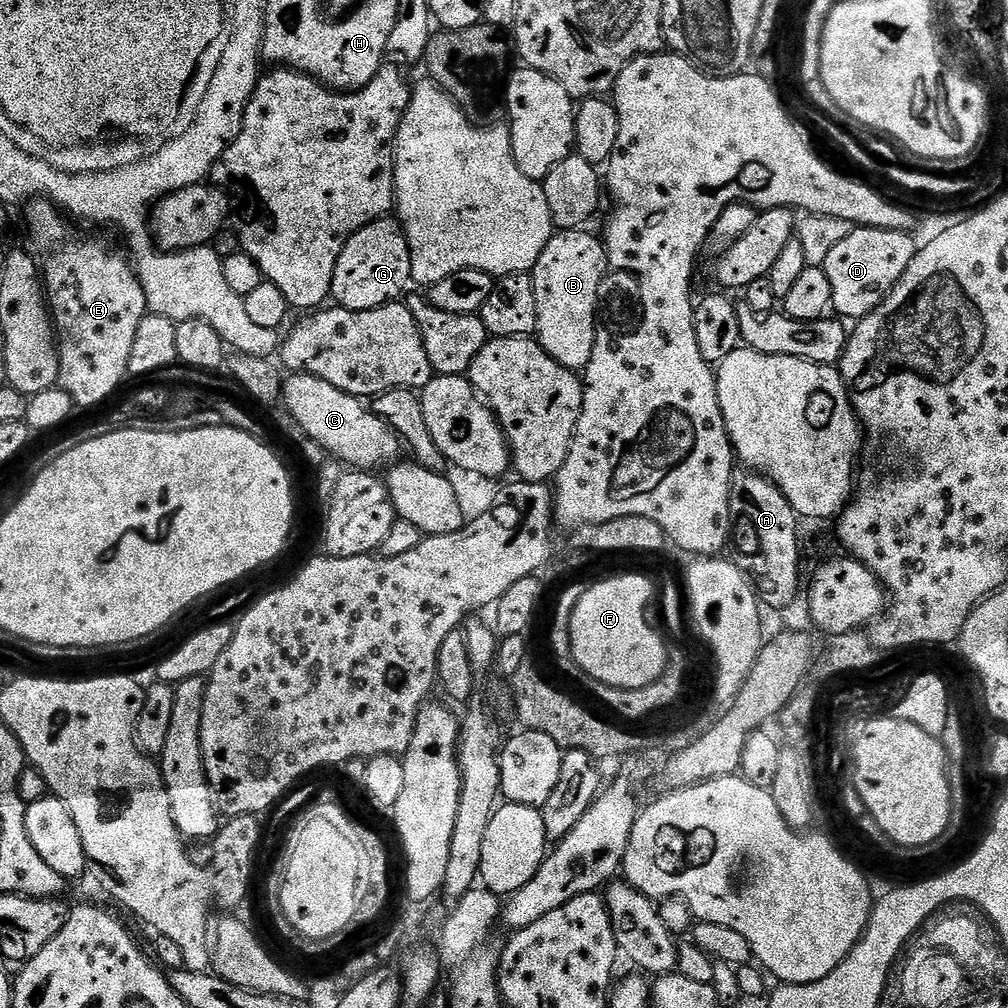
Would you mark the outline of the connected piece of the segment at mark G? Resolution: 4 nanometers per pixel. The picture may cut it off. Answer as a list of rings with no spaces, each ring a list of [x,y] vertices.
[[[385,218],[362,226],[346,242],[342,254],[338,254],[338,266],[334,266],[331,299],[351,312],[374,310],[399,301],[411,284],[412,255],[408,239],[399,219]]]

